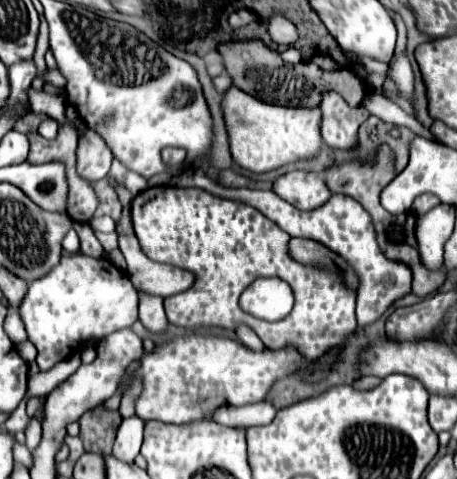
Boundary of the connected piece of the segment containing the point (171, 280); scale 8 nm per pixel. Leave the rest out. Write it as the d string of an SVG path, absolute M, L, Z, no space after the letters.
M119 237L119 249L127 261L127 275L139 291L171 297L183 293L195 281L195 275L191 271L153 263L151 259L147 259L137 243L137 237Z

